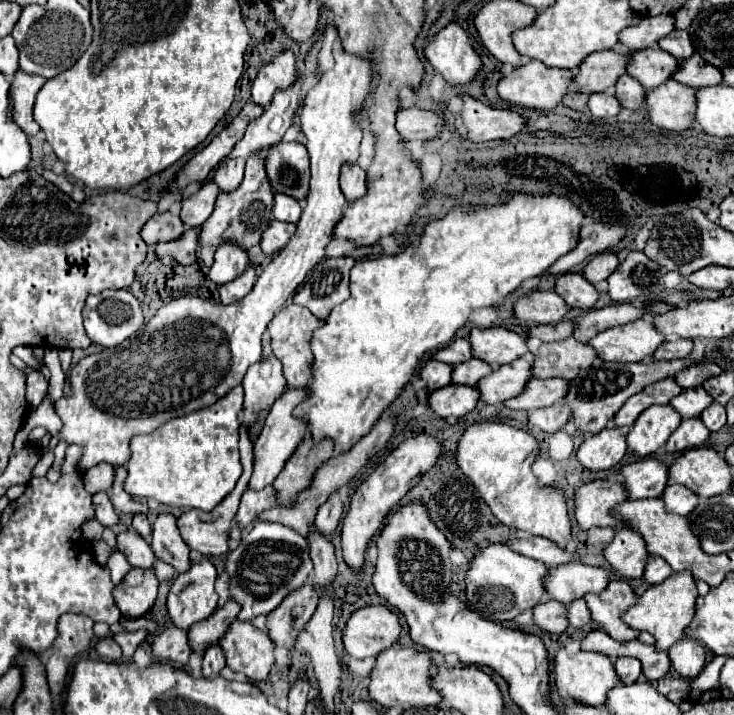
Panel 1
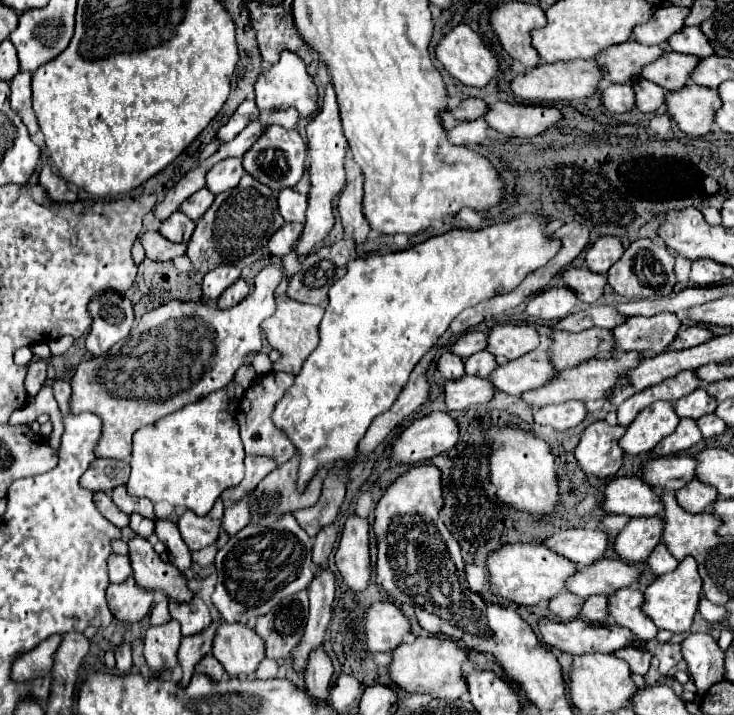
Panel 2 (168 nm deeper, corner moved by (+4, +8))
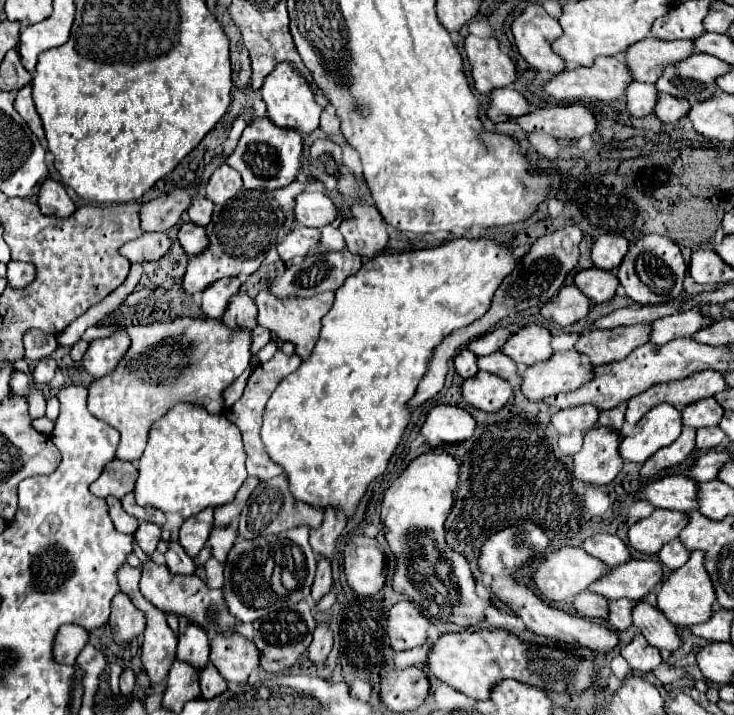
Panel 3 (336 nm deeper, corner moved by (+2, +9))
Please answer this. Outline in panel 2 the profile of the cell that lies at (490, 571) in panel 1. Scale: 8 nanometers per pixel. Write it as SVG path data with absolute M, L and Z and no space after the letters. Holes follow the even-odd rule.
M506 543L488 553L486 567L490 573L492 595L502 597L516 605L536 605L538 601L548 601L564 589L564 581L576 571L576 565L540 543Z

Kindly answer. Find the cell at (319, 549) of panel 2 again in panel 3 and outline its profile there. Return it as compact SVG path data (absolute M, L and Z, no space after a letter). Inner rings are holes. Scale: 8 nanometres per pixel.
M320 558L318 570L316 570L316 578L314 578L314 584L312 584L312 600L314 600L314 604L324 594L328 594L330 588L332 588L332 568L330 568L330 560Z

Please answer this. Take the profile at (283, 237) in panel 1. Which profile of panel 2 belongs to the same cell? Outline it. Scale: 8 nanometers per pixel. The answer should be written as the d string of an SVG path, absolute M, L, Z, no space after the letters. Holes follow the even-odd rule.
M284 223L282 229L278 229L278 233L274 233L274 237L270 237L268 241L268 249L272 255L284 257L292 251L294 243L298 241L302 233L302 225L300 223Z

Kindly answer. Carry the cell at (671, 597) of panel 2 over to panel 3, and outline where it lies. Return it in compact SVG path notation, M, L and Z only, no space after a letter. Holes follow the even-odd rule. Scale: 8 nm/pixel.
M696 550L690 554L690 560L674 570L668 580L664 580L660 592L658 592L658 610L666 614L666 618L676 626L694 626L708 622L712 616L712 606L716 602L716 592L712 588L710 576L704 568L704 552Z

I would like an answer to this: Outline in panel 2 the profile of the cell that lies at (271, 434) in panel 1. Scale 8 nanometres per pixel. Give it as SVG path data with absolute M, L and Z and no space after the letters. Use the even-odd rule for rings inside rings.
M248 457L244 459L246 463L246 475L242 479L240 485L236 485L234 489L226 489L226 493L222 493L222 499L230 505L234 501L238 501L240 497L244 497L250 489L254 489L272 469L276 469L274 461L270 461L270 457Z

